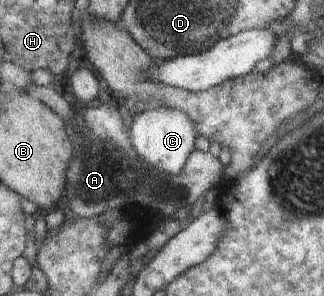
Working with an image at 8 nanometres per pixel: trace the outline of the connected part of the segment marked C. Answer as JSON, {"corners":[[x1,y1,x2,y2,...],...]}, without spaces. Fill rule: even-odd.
{"corners":[[167,107,142,108,128,122,130,144,136,155,151,168,168,176,180,175,188,158,195,150,195,141,199,136,187,115]]}

